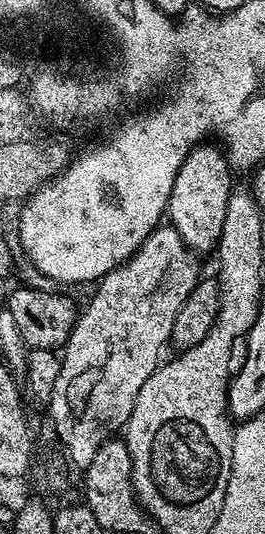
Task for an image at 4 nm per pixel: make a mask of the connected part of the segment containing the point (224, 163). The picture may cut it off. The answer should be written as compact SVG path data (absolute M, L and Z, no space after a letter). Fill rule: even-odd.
M201 143L184 160L178 179L174 179L174 191L170 191L166 217L197 255L211 254L220 244L222 223L226 220L226 203L234 188L231 175L228 158L223 152L215 144Z

